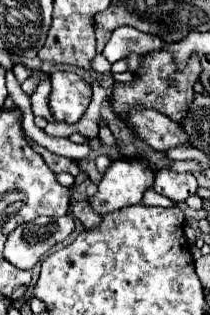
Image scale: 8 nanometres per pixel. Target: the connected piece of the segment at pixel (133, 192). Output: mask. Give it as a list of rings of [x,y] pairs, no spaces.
[[[113,161],[113,165],[107,169],[107,173],[103,175],[101,183],[99,183],[99,191],[89,197],[89,205],[93,207],[95,213],[99,215],[107,215],[113,213],[117,209],[129,207],[129,205],[137,205],[145,193],[145,189],[149,189],[153,185],[153,171],[147,169],[145,163],[131,163],[131,161]]]

